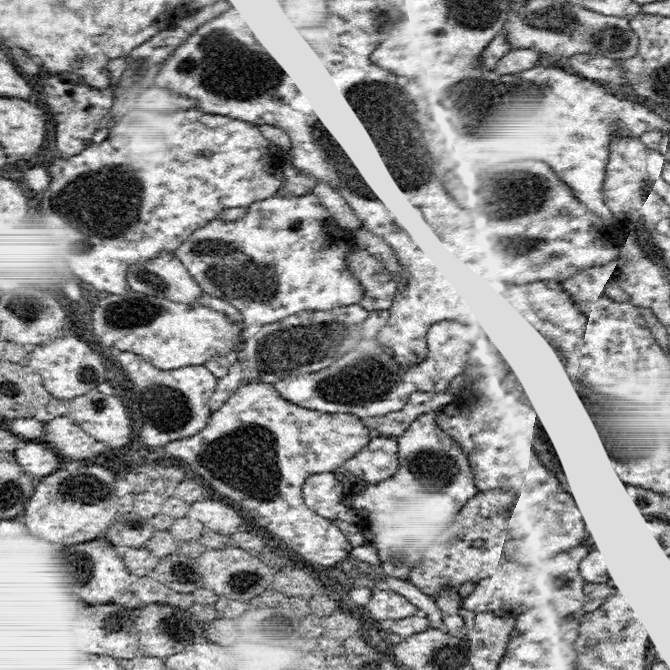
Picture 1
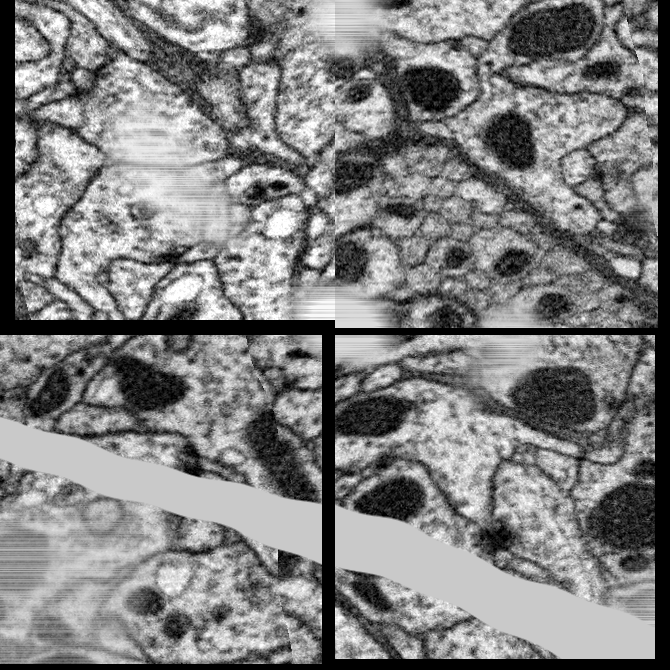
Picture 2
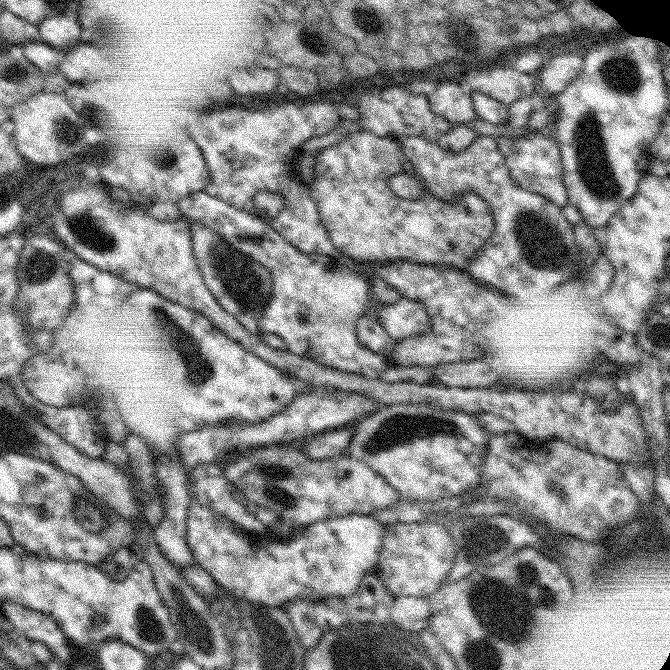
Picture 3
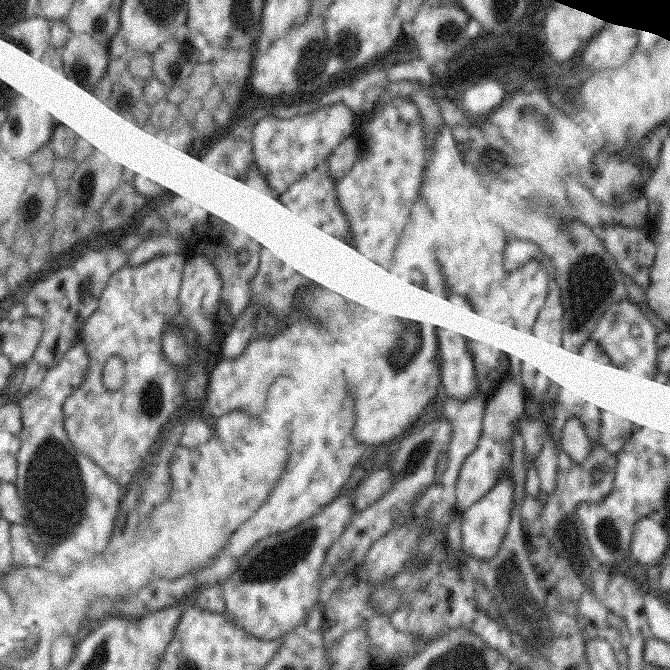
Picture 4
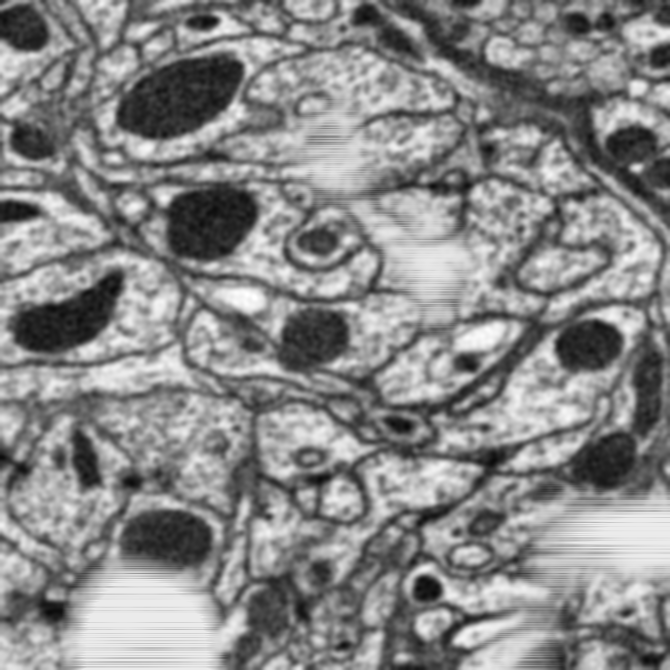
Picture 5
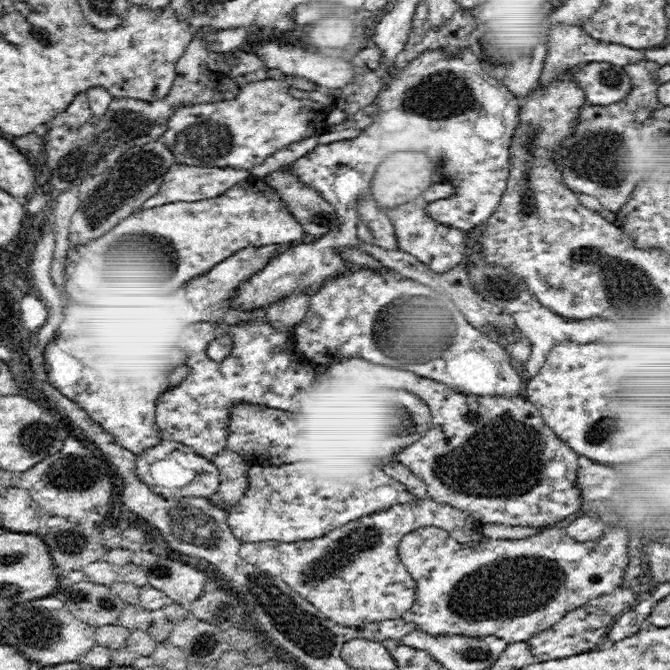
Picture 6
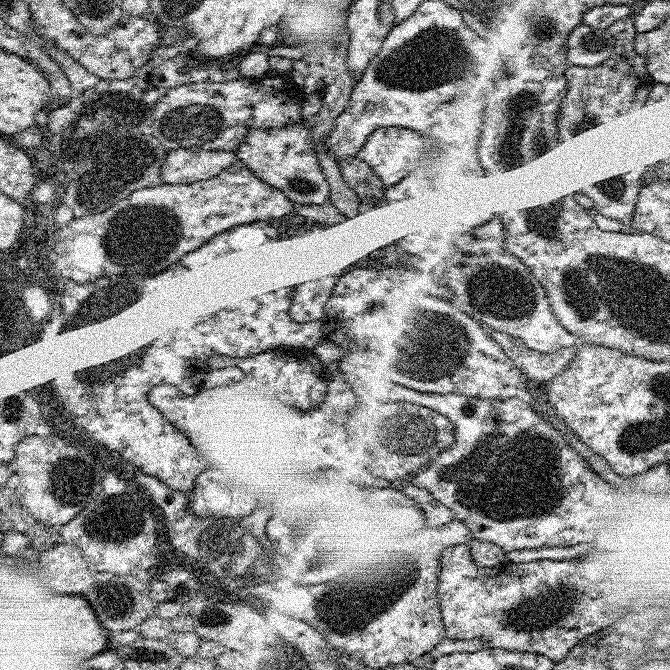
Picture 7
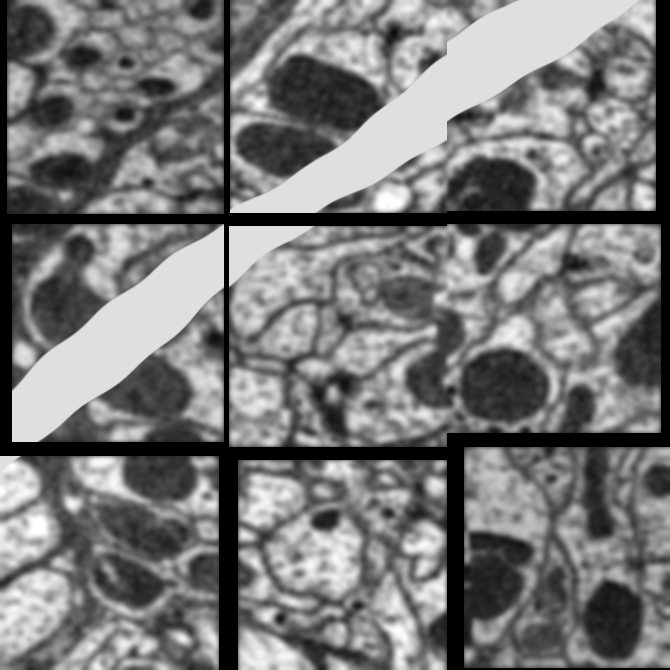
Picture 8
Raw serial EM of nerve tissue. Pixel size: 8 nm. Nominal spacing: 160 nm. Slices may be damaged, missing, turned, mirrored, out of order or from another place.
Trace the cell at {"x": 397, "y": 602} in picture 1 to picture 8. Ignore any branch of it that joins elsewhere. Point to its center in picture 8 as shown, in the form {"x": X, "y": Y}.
{"x": 365, "y": 3}

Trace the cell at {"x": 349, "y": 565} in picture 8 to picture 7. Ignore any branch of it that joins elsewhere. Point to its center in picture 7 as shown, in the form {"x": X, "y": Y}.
{"x": 283, "y": 157}

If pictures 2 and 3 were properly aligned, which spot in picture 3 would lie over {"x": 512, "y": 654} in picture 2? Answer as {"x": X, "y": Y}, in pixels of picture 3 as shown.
{"x": 453, "y": 481}

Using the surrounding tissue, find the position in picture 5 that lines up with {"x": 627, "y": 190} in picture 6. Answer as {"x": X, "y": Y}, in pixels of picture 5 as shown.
{"x": 122, "y": 510}

